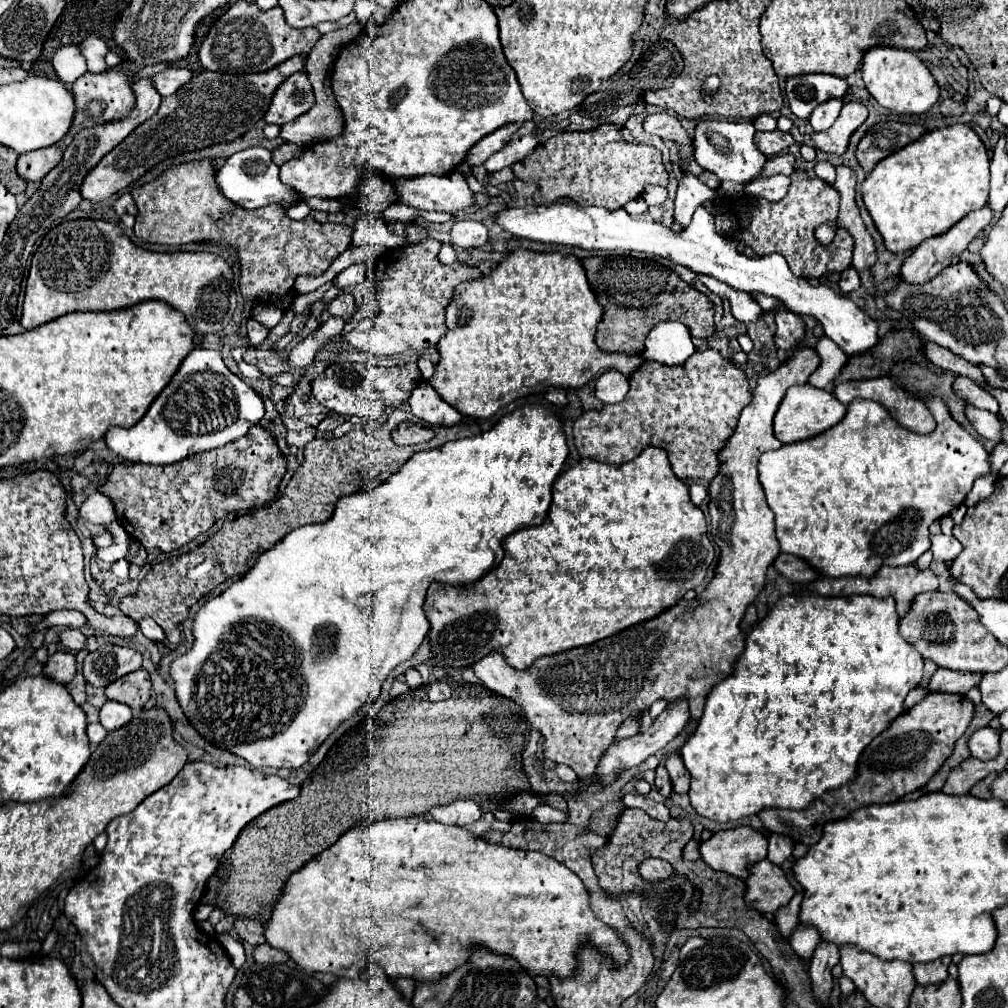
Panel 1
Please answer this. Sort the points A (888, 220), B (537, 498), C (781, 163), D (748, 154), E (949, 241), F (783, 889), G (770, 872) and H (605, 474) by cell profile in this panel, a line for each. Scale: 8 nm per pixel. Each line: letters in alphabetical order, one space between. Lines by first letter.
A
B
C
D
E
F G
H

